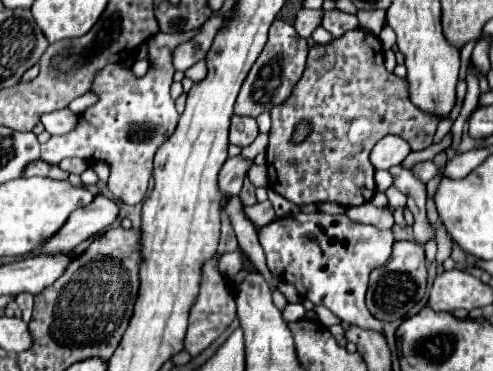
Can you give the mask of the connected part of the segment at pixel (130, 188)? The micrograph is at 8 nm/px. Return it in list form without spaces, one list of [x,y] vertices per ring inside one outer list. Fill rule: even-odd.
[[[200,29],[188,33],[156,33],[146,41],[148,47],[148,73],[144,77],[134,77],[130,69],[122,69],[120,65],[106,65],[102,71],[94,75],[92,93],[98,97],[96,105],[88,107],[80,117],[74,131],[62,135],[60,157],[54,159],[54,137],[42,145],[42,161],[58,165],[64,157],[80,157],[86,161],[104,161],[108,165],[132,165],[132,177],[122,169],[112,169],[108,187],[110,191],[124,203],[136,205],[144,199],[148,179],[152,175],[152,161],[158,147],[174,133],[178,125],[178,111],[174,107],[174,99],[170,97],[170,85],[174,77],[172,53],[178,45],[196,37]]]

